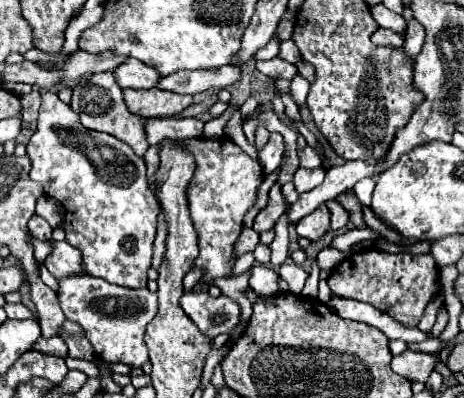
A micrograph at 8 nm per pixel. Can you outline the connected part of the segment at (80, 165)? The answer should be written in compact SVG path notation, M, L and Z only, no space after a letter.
M40 91L42 95L42 105L40 105L40 115L38 115L38 129L36 133L30 137L30 143L26 145L26 153L32 161L32 169L30 169L30 179L40 183L44 187L44 193L54 197L62 207L64 207L64 231L66 231L66 241L80 249L82 253L82 259L84 259L84 271L92 277L102 277L114 285L122 285L122 287L130 287L130 289L140 289L140 287L146 287L146 273L150 269L150 263L152 263L152 243L154 243L154 237L156 237L156 217L158 217L158 201L156 197L150 193L148 189L148 181L146 181L146 165L144 165L144 159L140 159L128 145L120 143L116 137L112 135L104 135L104 133L98 133L98 131L88 131L82 123L80 123L80 117L66 105L58 99L58 95L54 91Z

